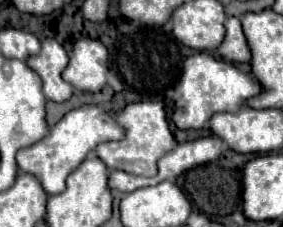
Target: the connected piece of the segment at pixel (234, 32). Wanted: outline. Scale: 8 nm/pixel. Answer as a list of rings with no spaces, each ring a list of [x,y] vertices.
[[[229,16],[225,22],[225,28],[227,28],[227,36],[217,50],[221,58],[229,62],[251,62],[251,50],[247,46],[247,38],[243,34],[239,18]]]

